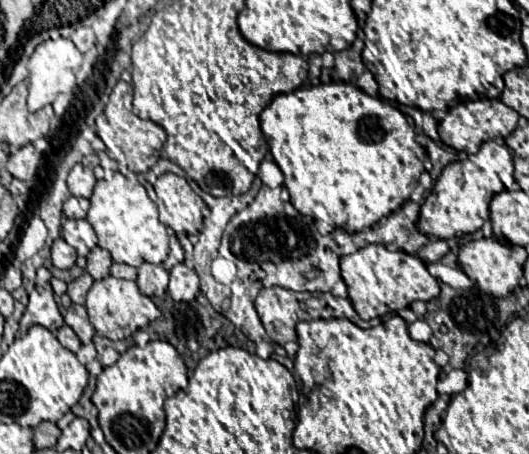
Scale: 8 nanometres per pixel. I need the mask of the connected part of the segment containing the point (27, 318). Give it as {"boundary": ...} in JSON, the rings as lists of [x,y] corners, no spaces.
{"boundary":[[[35,286],[35,290],[29,294],[29,304],[19,320],[19,330],[25,332],[33,324],[39,324],[49,332],[57,332],[65,324],[50,286]]]}

